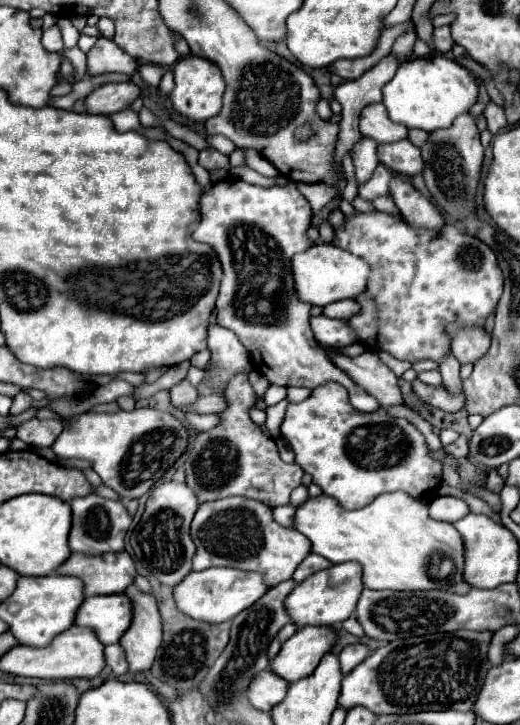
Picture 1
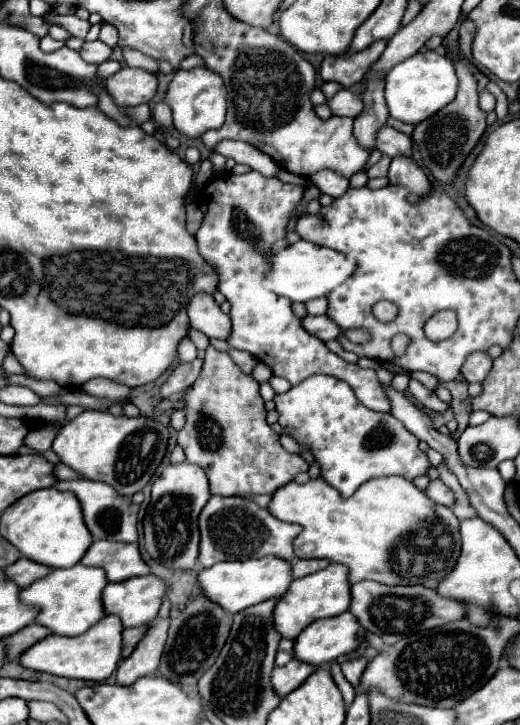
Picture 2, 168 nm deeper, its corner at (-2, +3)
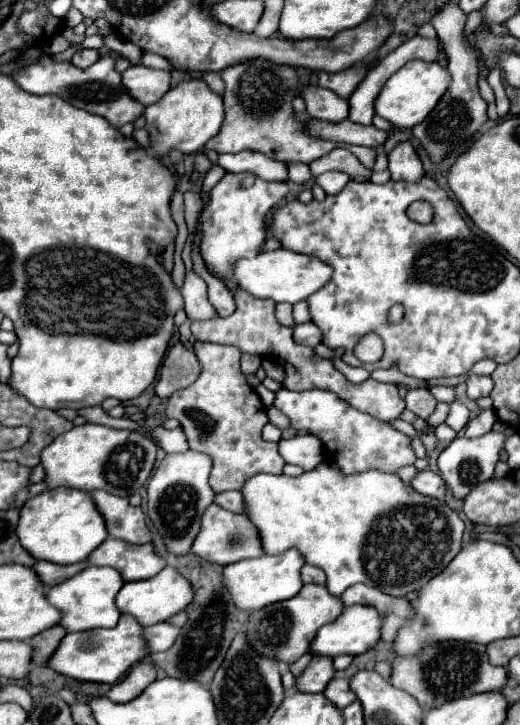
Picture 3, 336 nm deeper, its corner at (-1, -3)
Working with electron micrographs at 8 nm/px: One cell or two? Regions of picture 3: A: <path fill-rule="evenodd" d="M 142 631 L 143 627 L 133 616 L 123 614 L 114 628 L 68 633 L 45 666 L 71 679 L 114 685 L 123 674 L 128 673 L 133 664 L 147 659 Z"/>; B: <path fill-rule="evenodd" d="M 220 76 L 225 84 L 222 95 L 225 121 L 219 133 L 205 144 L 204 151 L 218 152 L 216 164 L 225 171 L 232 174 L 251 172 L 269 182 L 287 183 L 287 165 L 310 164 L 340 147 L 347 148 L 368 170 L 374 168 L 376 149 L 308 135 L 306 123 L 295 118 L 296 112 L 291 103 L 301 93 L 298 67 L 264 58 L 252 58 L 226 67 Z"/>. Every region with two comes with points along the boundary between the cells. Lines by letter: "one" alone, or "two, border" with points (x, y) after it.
A: one
B: two, border (219, 155), (226, 152), (232, 153), (250, 149), (270, 156), (286, 165)

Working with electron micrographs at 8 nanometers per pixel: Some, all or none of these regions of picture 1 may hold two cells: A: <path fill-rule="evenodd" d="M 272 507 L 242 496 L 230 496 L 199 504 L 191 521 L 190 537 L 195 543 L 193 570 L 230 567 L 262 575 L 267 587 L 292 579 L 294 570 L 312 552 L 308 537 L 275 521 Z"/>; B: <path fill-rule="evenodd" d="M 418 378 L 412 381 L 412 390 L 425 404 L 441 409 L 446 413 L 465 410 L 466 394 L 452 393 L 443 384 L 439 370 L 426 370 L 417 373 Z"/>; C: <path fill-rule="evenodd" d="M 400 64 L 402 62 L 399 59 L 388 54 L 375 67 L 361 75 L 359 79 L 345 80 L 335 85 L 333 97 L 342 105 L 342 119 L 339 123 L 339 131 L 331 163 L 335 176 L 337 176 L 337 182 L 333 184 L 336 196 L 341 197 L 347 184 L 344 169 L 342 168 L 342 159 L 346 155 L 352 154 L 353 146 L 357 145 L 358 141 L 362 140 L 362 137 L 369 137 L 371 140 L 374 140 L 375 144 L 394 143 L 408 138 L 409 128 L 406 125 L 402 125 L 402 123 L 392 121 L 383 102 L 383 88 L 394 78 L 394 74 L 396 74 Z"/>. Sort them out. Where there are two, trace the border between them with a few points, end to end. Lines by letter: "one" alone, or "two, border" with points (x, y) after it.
A: one
B: two, border (417, 379), (420, 378), (428, 384), (442, 384)
C: two, border (382, 102), (370, 102), (359, 112), (358, 129), (363, 136)

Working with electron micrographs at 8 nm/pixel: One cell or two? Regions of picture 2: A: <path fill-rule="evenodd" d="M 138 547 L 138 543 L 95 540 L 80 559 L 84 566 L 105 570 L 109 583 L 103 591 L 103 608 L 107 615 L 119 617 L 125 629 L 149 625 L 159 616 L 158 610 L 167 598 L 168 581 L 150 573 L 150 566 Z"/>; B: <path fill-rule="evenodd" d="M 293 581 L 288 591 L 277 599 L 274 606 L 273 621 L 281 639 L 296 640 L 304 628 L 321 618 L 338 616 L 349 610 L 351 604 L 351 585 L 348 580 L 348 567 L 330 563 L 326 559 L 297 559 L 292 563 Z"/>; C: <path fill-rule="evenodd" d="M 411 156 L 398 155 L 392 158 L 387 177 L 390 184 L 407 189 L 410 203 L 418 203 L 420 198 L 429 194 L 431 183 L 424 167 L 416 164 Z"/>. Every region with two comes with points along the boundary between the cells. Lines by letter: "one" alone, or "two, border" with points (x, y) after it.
A: two, border (150, 574), (146, 573), (142, 576), (129, 577), (122, 581), (109, 582)
B: two, border (331, 563), (311, 574), (293, 579)
C: one

